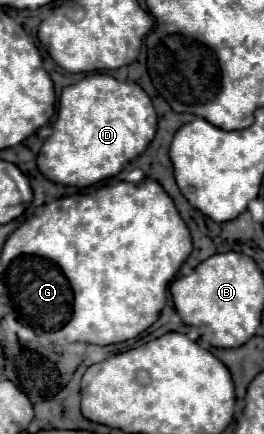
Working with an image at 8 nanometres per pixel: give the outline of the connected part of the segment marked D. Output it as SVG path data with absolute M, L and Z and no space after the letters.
M93 74L67 86L59 100L53 136L45 140L37 156L41 174L65 186L93 186L117 176L123 166L143 154L157 130L157 114L151 98L135 82L119 82L109 74Z

